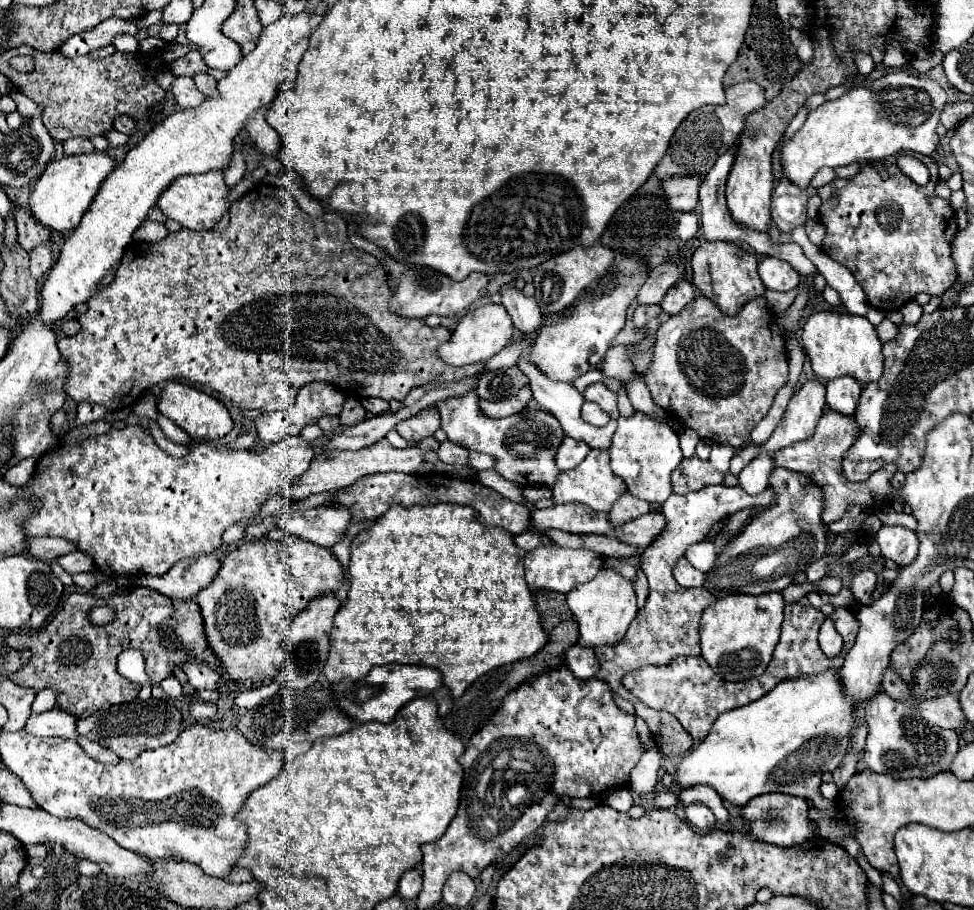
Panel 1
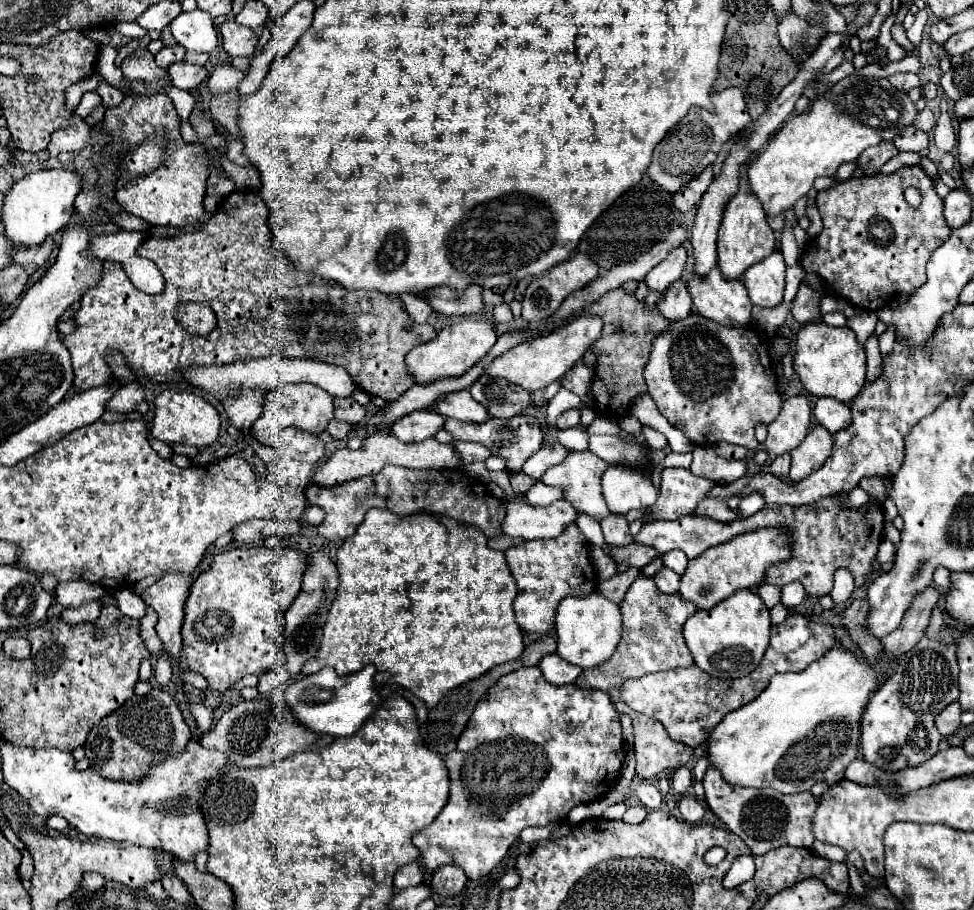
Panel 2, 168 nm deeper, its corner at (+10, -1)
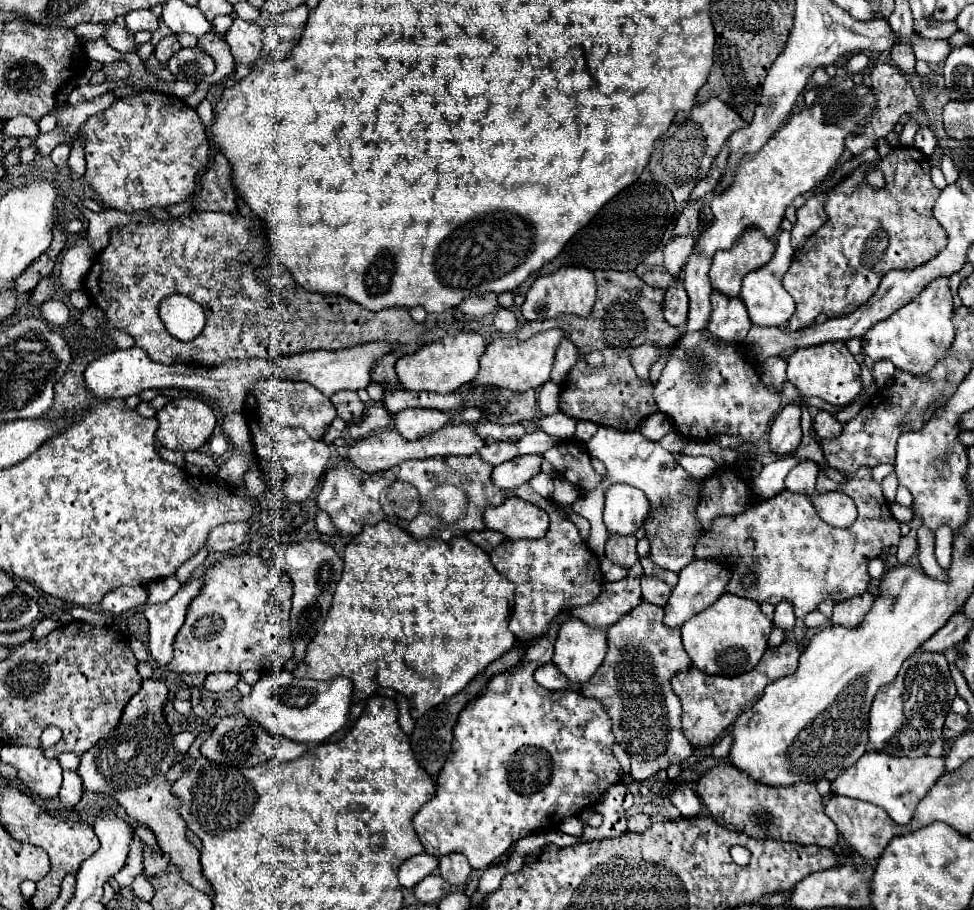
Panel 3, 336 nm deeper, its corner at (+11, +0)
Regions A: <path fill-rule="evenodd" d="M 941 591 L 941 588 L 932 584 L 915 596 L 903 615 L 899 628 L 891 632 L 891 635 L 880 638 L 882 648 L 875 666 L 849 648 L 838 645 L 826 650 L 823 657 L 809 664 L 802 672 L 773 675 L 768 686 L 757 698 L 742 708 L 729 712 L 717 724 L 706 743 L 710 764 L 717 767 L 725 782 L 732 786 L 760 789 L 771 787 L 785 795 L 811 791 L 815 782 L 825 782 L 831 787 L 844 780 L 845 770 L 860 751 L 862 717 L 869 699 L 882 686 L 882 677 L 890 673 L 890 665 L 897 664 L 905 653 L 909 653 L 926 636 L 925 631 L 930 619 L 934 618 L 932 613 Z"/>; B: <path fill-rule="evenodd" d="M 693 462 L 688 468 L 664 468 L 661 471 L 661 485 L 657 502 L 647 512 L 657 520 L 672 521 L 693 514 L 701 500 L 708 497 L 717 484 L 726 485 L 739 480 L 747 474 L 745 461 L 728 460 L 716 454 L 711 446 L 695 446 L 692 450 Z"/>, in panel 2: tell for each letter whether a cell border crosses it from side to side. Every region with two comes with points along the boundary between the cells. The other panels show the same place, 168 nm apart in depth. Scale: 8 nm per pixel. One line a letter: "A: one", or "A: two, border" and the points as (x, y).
A: one
B: two, border (687, 469), (695, 475), (701, 475), (710, 479), (715, 485)

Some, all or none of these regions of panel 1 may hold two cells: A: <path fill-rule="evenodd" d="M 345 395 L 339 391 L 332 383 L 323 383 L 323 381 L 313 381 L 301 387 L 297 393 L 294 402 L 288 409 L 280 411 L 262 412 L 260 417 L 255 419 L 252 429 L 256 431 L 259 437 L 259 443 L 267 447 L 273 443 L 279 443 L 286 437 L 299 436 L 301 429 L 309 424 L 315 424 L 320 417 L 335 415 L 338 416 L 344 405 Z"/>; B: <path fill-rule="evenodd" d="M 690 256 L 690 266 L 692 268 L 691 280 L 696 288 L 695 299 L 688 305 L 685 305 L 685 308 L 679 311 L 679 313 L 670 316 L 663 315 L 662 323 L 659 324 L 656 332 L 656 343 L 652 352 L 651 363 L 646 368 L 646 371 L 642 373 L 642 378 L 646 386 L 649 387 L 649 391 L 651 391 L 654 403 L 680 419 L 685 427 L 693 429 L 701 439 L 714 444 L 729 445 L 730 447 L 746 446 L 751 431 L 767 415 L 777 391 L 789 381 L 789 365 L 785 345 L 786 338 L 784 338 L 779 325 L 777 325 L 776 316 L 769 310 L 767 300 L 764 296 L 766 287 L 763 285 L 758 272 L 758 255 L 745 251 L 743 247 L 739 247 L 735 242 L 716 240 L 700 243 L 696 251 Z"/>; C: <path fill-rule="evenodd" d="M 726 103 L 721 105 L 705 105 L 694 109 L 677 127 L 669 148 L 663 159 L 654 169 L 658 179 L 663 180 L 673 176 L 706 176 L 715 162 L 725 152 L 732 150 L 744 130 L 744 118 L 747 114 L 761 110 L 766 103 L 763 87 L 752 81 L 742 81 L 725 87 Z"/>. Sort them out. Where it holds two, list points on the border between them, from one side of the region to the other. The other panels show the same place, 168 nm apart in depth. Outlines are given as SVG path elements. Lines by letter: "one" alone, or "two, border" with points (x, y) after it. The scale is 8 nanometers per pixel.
A: one
B: two, border (696, 290), (701, 290), (725, 313), (732, 315), (749, 299), (757, 295), (763, 295)
C: one

